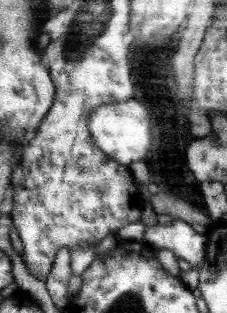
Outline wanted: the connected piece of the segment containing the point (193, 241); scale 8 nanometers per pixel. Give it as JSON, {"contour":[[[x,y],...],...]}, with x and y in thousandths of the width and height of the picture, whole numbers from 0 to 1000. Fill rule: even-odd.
{"contour":[[[767,703],[740,722],[687,716],[643,722],[630,767],[700,799],[749,799],[789,824],[846,843],[846,856],[789,882],[837,923],[872,923],[881,850],[916,808],[916,760],[846,728],[811,703]]]}

